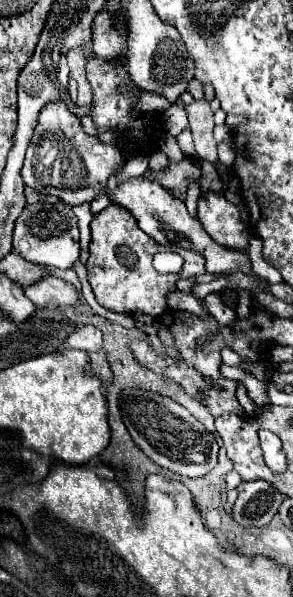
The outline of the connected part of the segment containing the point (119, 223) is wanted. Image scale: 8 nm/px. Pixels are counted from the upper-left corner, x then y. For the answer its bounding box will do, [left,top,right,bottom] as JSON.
[86,205,206,317]

